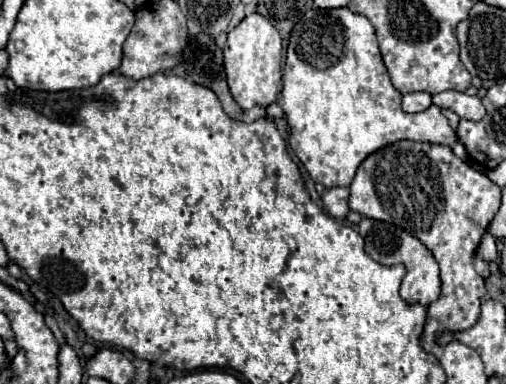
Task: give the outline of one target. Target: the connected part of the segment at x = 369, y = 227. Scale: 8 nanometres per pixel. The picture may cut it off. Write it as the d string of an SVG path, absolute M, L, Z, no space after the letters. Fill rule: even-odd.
M363 217L359 223L359 235L365 239L365 253L375 259L381 265L405 265L407 275L403 277L403 287L401 287L401 297L407 303L421 303L421 305L429 305L439 297L441 291L441 279L439 279L439 265L435 261L435 257L431 255L431 251L413 235L405 233L403 229L391 225L391 223L383 223L383 221L375 221L375 219L367 219Z

